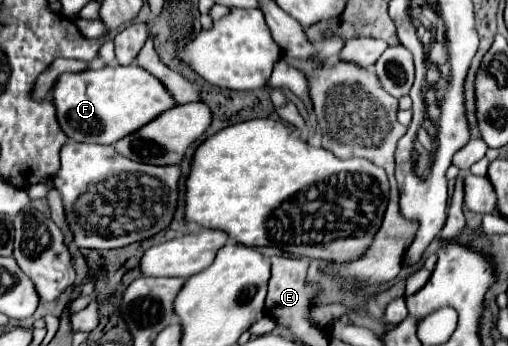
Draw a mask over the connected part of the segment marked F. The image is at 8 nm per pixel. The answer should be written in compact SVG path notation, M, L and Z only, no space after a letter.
M117 65L87 69L85 73L63 73L51 91L57 107L57 119L65 135L73 141L113 145L121 137L135 133L141 125L147 125L177 101L163 87L163 83L139 65Z

